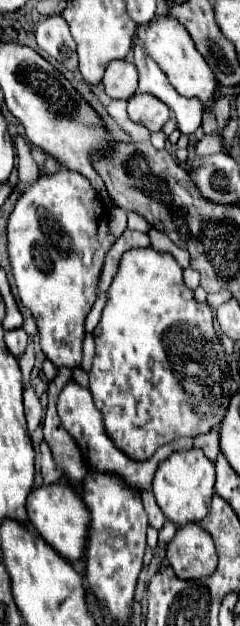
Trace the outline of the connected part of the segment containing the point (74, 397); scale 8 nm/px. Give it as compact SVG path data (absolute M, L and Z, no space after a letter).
M68 381L66 387L62 389L60 397L58 397L58 415L62 419L62 425L66 427L66 431L74 437L74 441L78 443L82 455L84 455L84 461L88 465L88 469L92 471L104 471L104 473L116 473L116 475L122 475L124 481L136 489L150 489L150 483L152 483L152 477L154 477L154 471L158 467L158 463L162 459L166 459L170 453L178 451L178 449L190 449L192 447L192 439L178 439L178 441L172 441L168 445L162 445L154 455L152 455L152 463L140 463L140 461L132 461L128 455L120 453L120 449L116 449L116 445L112 443L112 439L108 437L106 429L104 429L104 419L102 419L102 413L96 409L94 405L94 399L92 399L92 393L88 387L82 387L78 385L76 381Z

